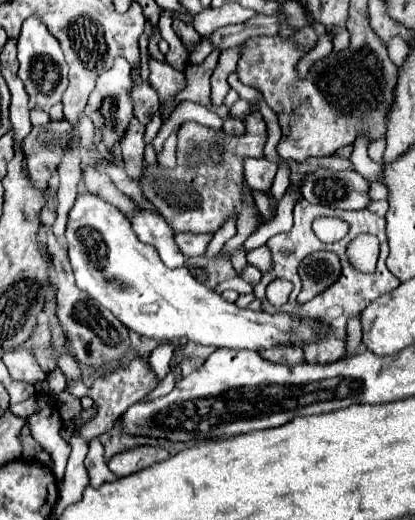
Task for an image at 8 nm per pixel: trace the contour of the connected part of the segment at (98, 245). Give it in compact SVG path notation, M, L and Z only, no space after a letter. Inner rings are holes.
M85 194L75 200L75 206L69 212L65 236L69 244L69 260L77 286L85 290L91 298L95 298L103 308L111 310L111 314L115 314L115 318L119 318L129 330L141 336L155 338L157 342L177 344L179 340L187 340L213 348L253 350L253 352L273 350L281 346L303 348L307 346L307 342L319 342L327 336L327 326L319 320L303 320L295 314L283 314L283 312L267 314L263 310L253 312L249 308L239 308L237 304L227 302L221 294L195 280L185 266L173 270L167 268L159 258L157 250L135 236L129 220L113 204L101 200L99 196Z

